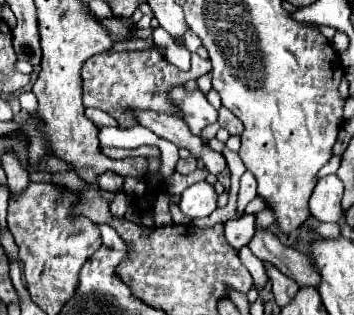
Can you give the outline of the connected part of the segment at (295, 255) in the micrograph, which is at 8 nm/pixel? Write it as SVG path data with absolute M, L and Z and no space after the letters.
M257 228L253 240L249 242L249 248L257 258L271 262L277 270L281 270L283 274L293 278L299 284L299 288L305 288L305 286L317 288L319 286L321 276L315 270L315 266L311 264L311 258L295 248L283 246L279 242L279 238L273 236L271 232Z

